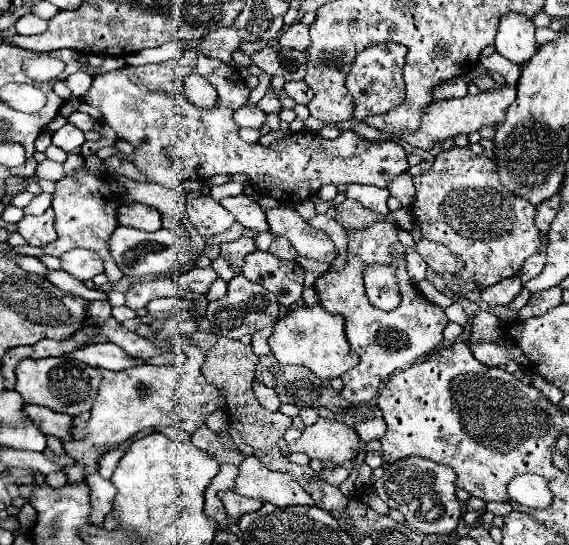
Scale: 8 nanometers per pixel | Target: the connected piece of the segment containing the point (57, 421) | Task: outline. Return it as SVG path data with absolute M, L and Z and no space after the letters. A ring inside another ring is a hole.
M24 406L22 410L44 434L52 434L60 440L72 440L70 438L70 416L66 414L56 414L50 412L48 408L42 406Z

